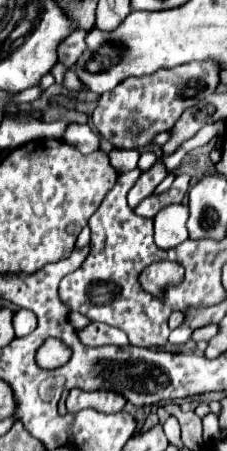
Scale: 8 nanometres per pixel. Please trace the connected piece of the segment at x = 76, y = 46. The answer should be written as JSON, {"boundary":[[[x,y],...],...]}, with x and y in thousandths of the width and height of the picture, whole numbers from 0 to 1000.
{"boundary":[[[330,69],[313,73],[295,86],[269,91],[269,100],[251,104],[260,118],[260,135],[295,149],[322,149],[330,135],[348,131],[348,122],[366,118],[374,104],[374,69]]]}

